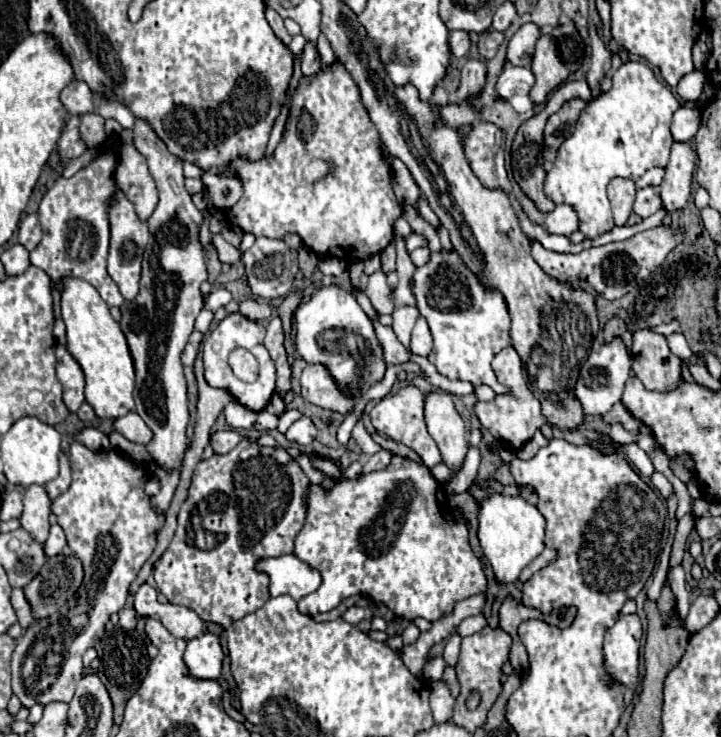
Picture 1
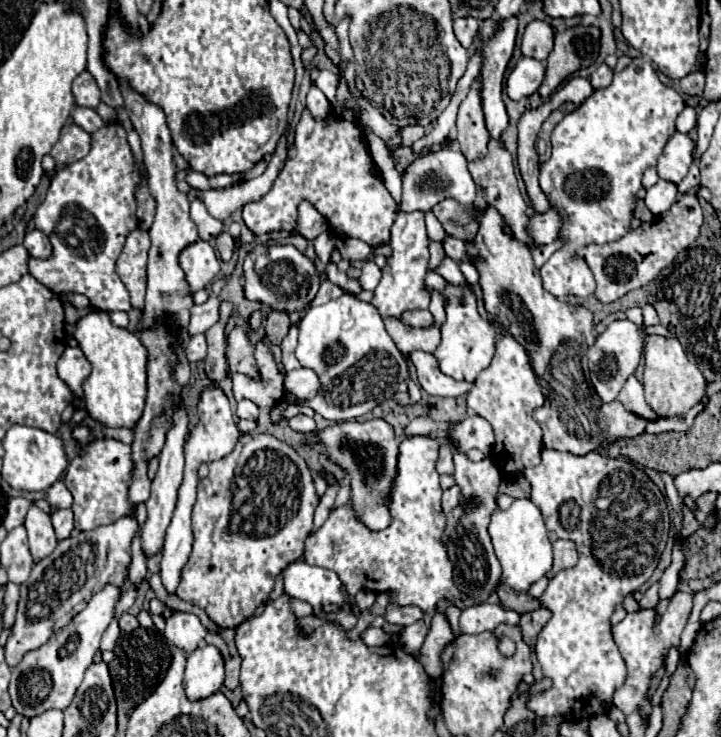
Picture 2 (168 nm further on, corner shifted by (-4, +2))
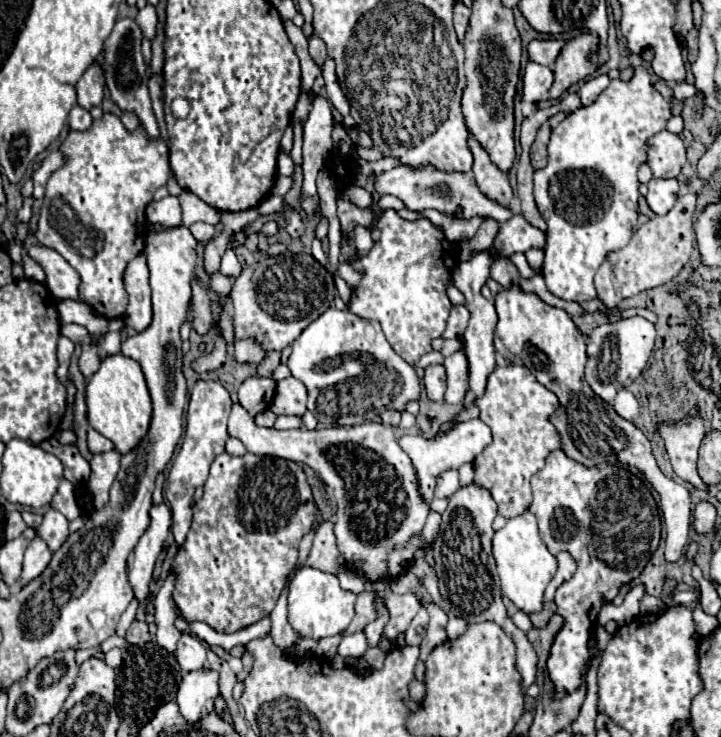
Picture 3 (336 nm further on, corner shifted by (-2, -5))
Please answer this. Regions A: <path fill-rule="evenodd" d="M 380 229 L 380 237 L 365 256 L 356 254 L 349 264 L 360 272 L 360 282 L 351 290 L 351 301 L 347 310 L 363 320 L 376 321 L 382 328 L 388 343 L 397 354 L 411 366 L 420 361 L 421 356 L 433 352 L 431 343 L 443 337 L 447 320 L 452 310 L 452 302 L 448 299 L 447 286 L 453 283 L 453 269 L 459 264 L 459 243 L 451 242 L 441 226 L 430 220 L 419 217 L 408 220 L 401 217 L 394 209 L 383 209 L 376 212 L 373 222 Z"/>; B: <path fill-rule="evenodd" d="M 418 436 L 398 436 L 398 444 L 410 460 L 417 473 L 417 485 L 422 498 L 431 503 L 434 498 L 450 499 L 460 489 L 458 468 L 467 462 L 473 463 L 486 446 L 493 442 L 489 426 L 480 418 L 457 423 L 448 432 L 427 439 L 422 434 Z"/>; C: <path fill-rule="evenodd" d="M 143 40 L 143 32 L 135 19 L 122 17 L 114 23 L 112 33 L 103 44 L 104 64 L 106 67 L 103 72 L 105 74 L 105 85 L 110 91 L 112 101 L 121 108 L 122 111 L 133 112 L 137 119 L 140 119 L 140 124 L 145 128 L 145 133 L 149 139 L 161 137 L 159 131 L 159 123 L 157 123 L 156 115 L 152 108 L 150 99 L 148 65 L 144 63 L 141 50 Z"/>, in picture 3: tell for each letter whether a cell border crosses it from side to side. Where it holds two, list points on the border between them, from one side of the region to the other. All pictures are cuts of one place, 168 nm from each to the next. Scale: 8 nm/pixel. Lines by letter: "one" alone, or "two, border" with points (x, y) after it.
A: one
B: two, border (456, 470), (446, 469), (436, 478), (433, 489), (435, 497)
C: one

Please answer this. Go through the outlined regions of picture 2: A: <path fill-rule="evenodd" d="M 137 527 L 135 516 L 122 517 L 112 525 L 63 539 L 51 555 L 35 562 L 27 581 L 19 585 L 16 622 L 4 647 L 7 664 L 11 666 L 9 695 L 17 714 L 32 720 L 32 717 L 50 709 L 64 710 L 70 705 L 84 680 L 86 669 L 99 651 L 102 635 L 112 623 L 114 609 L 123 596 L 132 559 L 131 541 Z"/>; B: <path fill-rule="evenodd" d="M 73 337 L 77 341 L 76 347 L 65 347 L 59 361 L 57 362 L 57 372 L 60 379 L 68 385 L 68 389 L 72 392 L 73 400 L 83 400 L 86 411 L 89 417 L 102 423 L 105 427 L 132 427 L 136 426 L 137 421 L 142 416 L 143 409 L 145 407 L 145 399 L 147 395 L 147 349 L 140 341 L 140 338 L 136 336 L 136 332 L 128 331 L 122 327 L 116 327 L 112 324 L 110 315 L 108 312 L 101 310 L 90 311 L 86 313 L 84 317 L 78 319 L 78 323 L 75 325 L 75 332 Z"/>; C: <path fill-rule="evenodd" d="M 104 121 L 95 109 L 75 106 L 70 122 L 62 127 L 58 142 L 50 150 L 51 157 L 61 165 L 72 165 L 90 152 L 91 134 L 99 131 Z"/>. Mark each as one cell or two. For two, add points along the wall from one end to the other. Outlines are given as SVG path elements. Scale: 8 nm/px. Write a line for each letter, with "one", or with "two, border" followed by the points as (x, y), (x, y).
A: two, border (123, 587), (108, 582), (44, 644), (30, 650), (11, 668)
B: two, border (76, 347), (82, 351), (90, 363), (89, 375), (83, 381), (82, 386), (83, 399)
C: two, border (70, 121), (81, 126), (91, 133)

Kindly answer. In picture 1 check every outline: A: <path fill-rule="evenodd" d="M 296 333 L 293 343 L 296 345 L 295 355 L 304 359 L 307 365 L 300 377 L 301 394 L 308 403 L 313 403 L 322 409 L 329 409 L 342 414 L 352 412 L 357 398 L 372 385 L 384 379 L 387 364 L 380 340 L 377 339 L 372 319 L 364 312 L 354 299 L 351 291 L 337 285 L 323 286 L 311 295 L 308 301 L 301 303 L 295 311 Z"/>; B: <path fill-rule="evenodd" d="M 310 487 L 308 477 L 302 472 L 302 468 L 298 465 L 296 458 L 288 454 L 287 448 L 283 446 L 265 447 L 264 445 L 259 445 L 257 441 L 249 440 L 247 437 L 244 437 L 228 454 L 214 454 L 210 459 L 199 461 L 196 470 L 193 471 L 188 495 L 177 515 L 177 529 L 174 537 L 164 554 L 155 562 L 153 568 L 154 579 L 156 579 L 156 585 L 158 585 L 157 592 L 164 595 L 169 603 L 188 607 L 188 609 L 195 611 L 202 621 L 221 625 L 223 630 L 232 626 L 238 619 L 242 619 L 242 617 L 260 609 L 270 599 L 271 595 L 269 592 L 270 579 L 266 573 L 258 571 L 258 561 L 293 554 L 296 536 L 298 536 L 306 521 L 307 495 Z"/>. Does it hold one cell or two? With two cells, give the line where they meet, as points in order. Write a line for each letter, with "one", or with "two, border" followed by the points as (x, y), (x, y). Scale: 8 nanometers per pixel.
A: two, border (307, 364), (321, 364), (339, 389), (356, 400)
B: one

